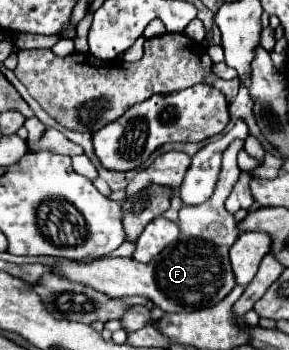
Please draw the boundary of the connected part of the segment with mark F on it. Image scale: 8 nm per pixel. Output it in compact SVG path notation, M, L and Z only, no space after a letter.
M243 140L233 142L221 160L221 172L213 196L203 206L183 206L179 210L177 226L181 230L175 244L167 246L155 260L141 264L131 258L101 258L89 264L77 264L73 260L57 258L51 270L63 270L67 280L83 282L111 298L145 296L163 312L193 312L221 302L233 288L235 276L229 262L229 248L239 238L237 222L225 210L225 200L231 194L241 170L237 168L237 154L243 150Z

